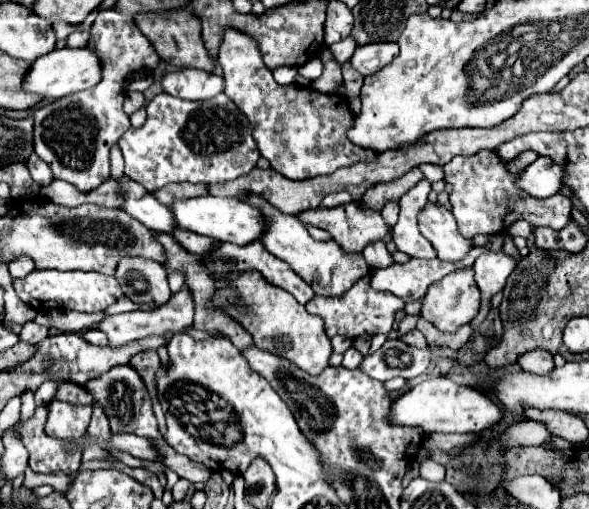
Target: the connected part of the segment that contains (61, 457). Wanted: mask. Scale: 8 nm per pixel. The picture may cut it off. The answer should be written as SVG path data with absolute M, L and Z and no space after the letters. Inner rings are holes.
M39 407L35 417L21 427L21 439L27 443L29 455L35 455L35 471L37 473L57 473L61 469L69 469L69 473L75 471L75 467L81 465L81 449L65 453L61 449L63 441L47 437L43 433L43 425L45 409Z

